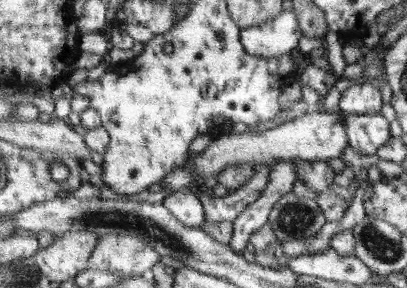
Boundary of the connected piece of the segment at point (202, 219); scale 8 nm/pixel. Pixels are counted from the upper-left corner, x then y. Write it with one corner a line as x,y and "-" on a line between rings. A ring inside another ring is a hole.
194,188
172,191
163,203
187,227
201,228
207,221
205,207

